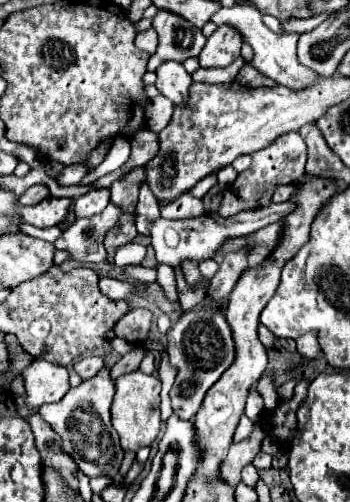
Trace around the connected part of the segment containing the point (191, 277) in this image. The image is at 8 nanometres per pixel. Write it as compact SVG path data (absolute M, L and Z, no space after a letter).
M184 261L182 271L184 271L184 277L186 277L186 281L188 281L190 285L194 285L196 281L202 279L202 275L198 273L198 263L196 263L196 261Z

